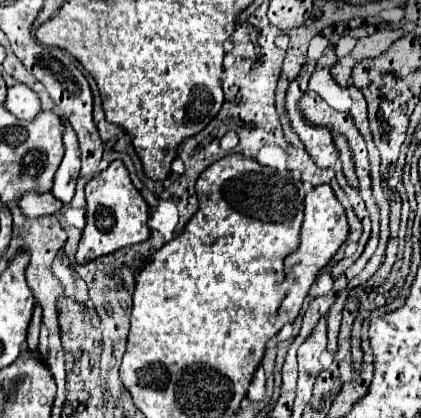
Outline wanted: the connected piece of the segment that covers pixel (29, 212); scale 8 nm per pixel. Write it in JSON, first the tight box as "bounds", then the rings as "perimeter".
{"bounds":[18,192,62,218],"perimeter":[[[52,192],[46,194],[24,194],[18,202],[18,206],[22,208],[22,212],[28,218],[36,218],[36,216],[44,216],[44,214],[56,214],[62,210],[62,202],[58,202],[56,198],[52,198]]]}

